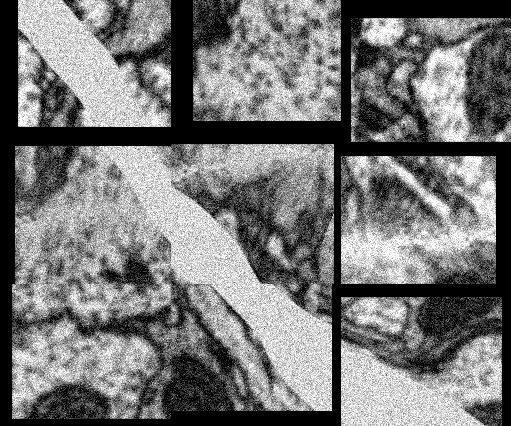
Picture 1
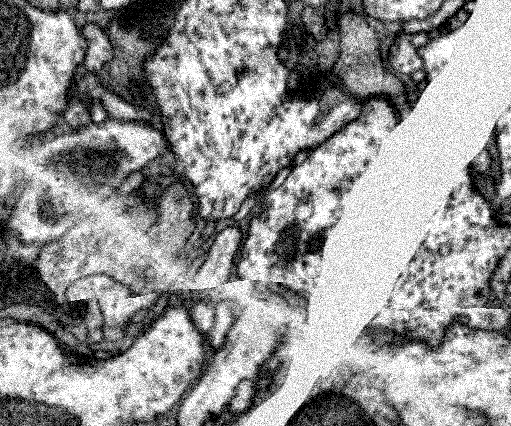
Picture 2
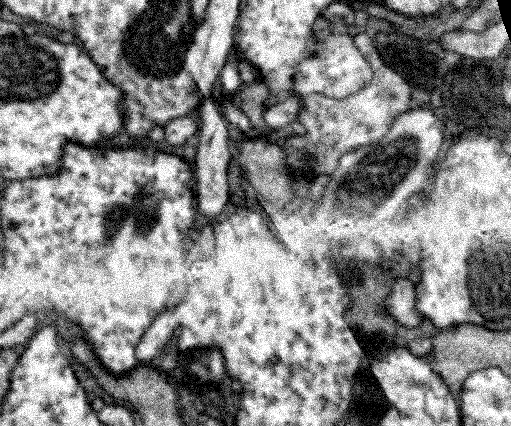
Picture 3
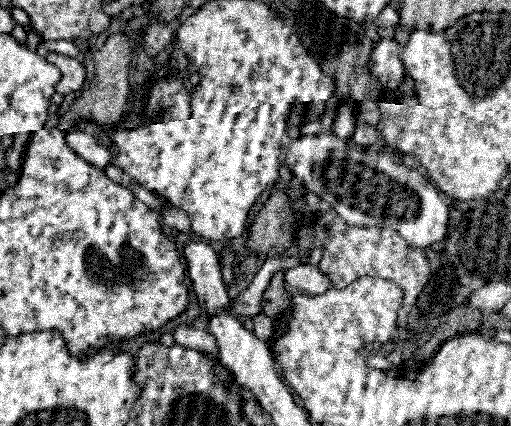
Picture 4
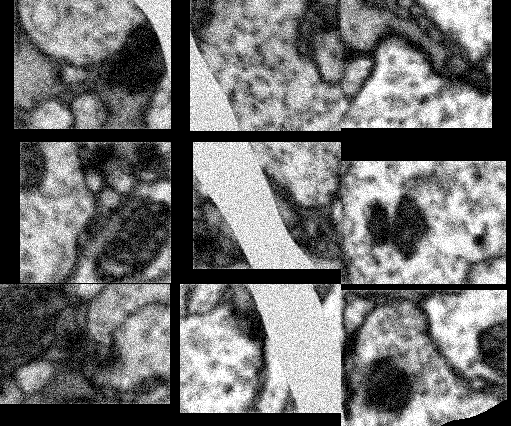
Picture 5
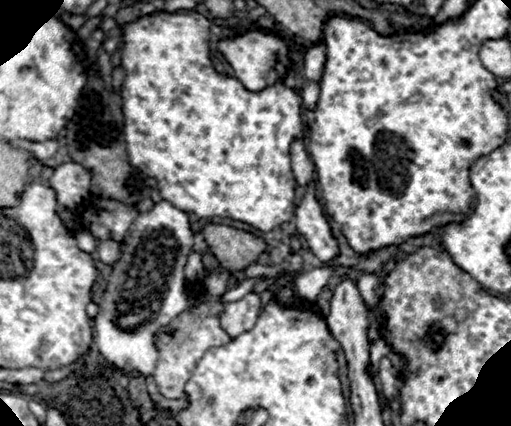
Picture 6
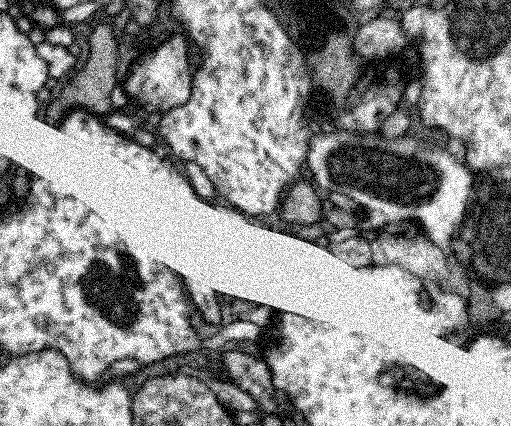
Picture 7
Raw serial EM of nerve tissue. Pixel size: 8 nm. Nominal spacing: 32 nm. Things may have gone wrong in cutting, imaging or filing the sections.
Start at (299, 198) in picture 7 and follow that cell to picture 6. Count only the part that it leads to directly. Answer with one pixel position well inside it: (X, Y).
(236, 249)

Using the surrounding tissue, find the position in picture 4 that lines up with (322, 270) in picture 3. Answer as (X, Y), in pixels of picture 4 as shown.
(277, 120)

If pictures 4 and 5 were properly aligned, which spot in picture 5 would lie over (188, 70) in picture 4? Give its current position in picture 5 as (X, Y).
(305, 34)

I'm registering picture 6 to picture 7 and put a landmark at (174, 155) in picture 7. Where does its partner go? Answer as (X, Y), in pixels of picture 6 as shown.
(301, 123)

